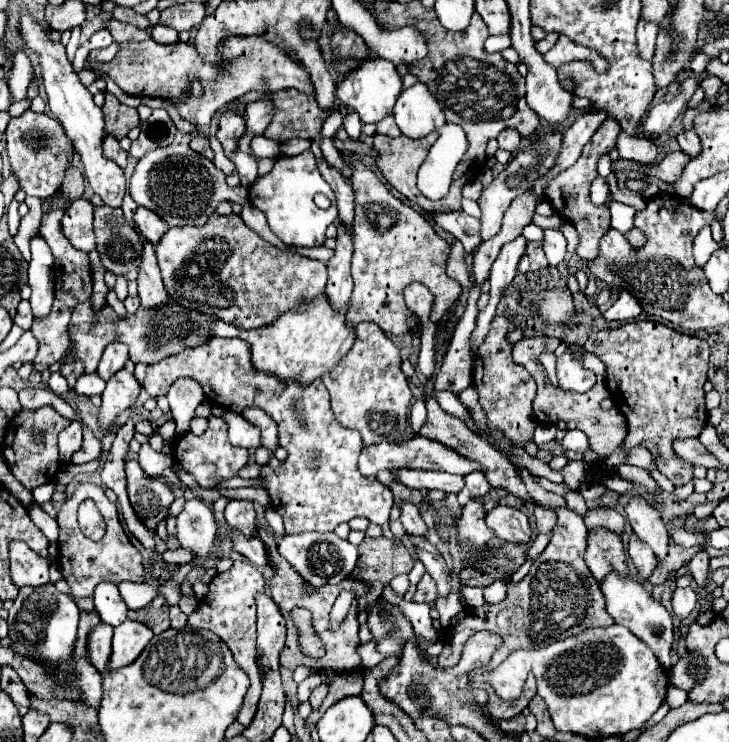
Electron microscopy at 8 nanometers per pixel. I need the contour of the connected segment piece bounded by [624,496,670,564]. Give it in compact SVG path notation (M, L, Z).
M634 496L624 506L624 510L626 510L628 522L634 528L634 534L652 548L652 552L658 558L658 564L662 564L668 556L670 538L668 538L668 530L660 518L658 508L654 508L650 498Z

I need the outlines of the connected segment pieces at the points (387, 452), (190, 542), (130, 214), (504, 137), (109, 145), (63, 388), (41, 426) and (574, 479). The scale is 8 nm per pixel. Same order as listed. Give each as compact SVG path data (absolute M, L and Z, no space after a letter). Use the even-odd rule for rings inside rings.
M416 434L414 438L406 440L406 442L380 442L376 446L368 446L362 450L360 458L358 458L358 470L364 474L364 476L376 476L380 470L392 470L392 468L418 468L418 470L440 470L440 472L450 472L450 474L460 474L460 476L466 476L470 472L476 472L476 470L482 470L482 464L476 462L476 460L468 460L466 456L460 456L456 450L436 442L436 440L430 440L430 438L424 438L420 434Z
M200 498L188 500L176 522L176 540L180 548L190 550L198 560L206 560L212 552L214 538L216 522L212 508Z
M126 194L124 196L124 204L122 204L122 210L124 210L124 218L128 220L128 224L140 234L140 230L138 230L138 226L134 224L134 212L136 212L136 208L138 208L138 204L132 200L132 196L130 194Z
M512 128L500 132L498 136L498 144L500 144L500 150L506 150L506 152L516 152L518 146L520 146L520 134Z
M106 136L104 138L104 154L114 160L120 168L126 168L126 158L128 158L128 152L120 148L118 140L114 136Z
M56 372L56 374L52 374L50 376L50 380L48 380L48 386L50 386L50 390L54 392L54 394L66 394L66 392L70 392L70 386L68 386L68 382Z
M42 406L38 410L22 410L16 414L4 434L2 442L2 454L6 458L6 464L10 472L20 480L24 488L36 488L40 484L52 482L56 472L58 472L58 434L70 424L68 418L60 416L52 406ZM34 430L44 430L44 442L42 444L32 444L30 442L30 432Z
M570 462L562 468L564 474L564 482L572 488L578 490L580 484L584 482L584 474L586 474L586 462Z

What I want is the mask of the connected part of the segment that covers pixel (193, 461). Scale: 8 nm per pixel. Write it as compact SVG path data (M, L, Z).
M210 418L206 432L200 434L200 436L188 432L180 438L174 438L172 450L174 450L172 460L176 460L176 464L180 464L184 472L194 476L196 484L202 490L214 490L220 482L238 476L238 472L248 464L248 450L236 448L236 446L230 444L228 426L224 424L222 418Z

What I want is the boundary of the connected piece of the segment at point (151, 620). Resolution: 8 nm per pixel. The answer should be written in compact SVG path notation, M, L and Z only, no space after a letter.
M156 596L148 606L144 606L142 610L130 610L128 618L130 620L138 620L146 626L152 628L154 634L164 632L166 628L170 628L170 620L168 620L168 604L162 596Z

